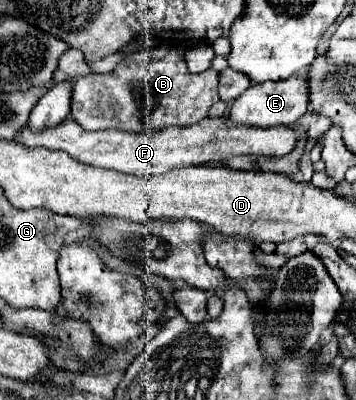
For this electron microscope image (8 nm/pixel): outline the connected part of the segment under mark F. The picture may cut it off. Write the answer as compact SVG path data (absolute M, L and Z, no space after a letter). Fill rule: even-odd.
M66 119L54 129L44 129L42 133L30 133L30 129L18 131L16 141L26 143L26 147L46 147L50 151L66 151L80 163L106 167L122 173L134 175L158 175L174 167L190 167L208 161L222 161L234 155L286 155L292 151L296 137L288 125L278 125L278 129L246 129L246 125L234 125L222 119L202 119L198 125L174 127L160 133L122 133L116 129L106 131L86 131L76 121Z

